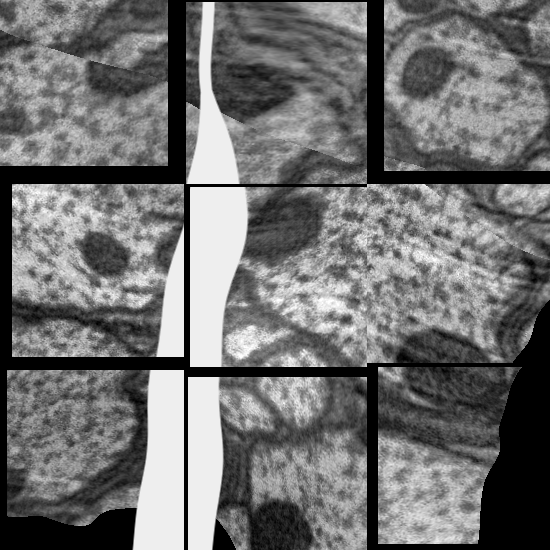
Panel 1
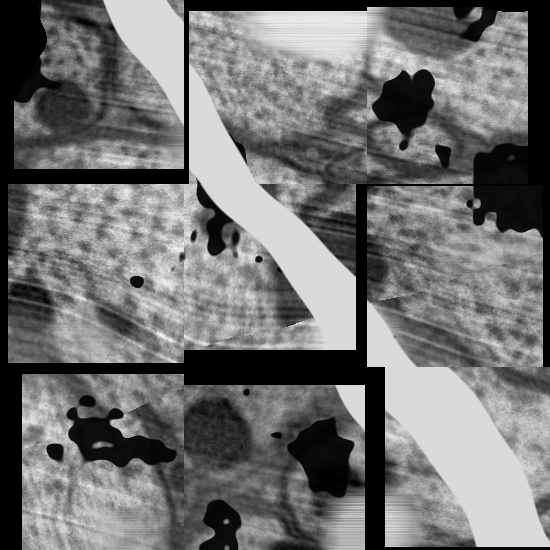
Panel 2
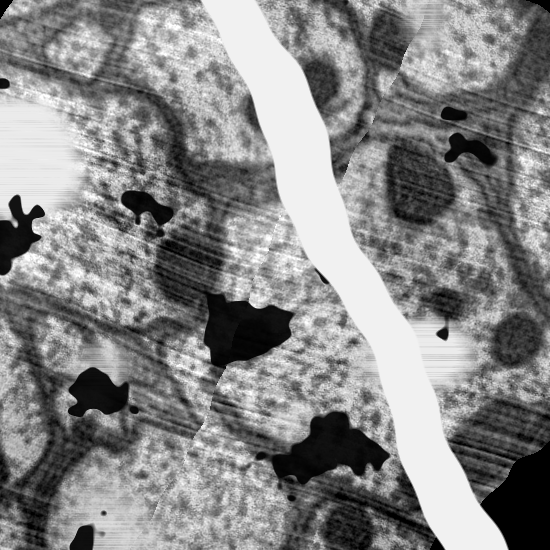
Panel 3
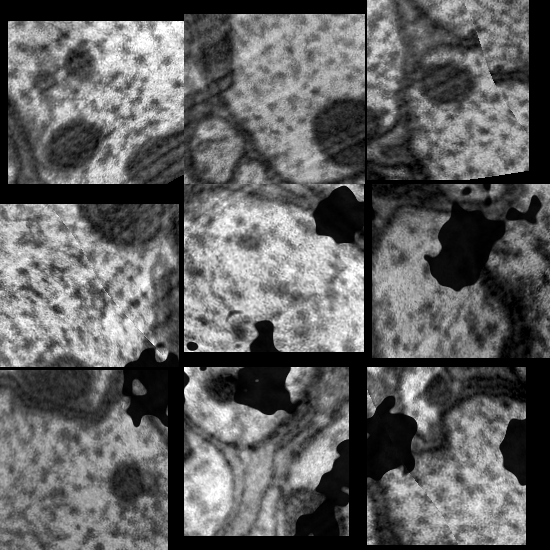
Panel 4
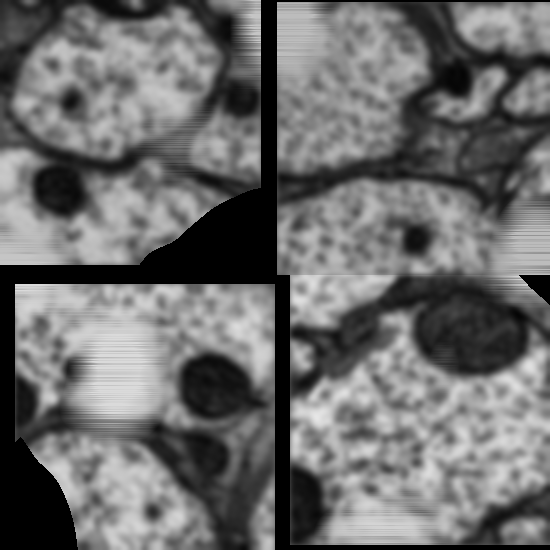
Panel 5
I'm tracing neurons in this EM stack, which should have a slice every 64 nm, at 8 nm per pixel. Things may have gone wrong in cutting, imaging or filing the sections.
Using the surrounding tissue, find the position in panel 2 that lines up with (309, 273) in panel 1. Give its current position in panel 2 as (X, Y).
(400, 225)

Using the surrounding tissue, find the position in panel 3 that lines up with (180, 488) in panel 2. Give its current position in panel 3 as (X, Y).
(493, 140)

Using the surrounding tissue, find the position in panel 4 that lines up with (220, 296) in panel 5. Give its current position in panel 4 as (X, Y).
(36, 479)

